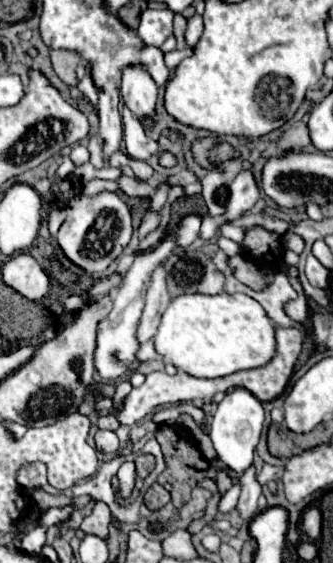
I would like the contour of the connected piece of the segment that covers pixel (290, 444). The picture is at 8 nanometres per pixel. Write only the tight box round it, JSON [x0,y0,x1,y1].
[267,423,313,457]

